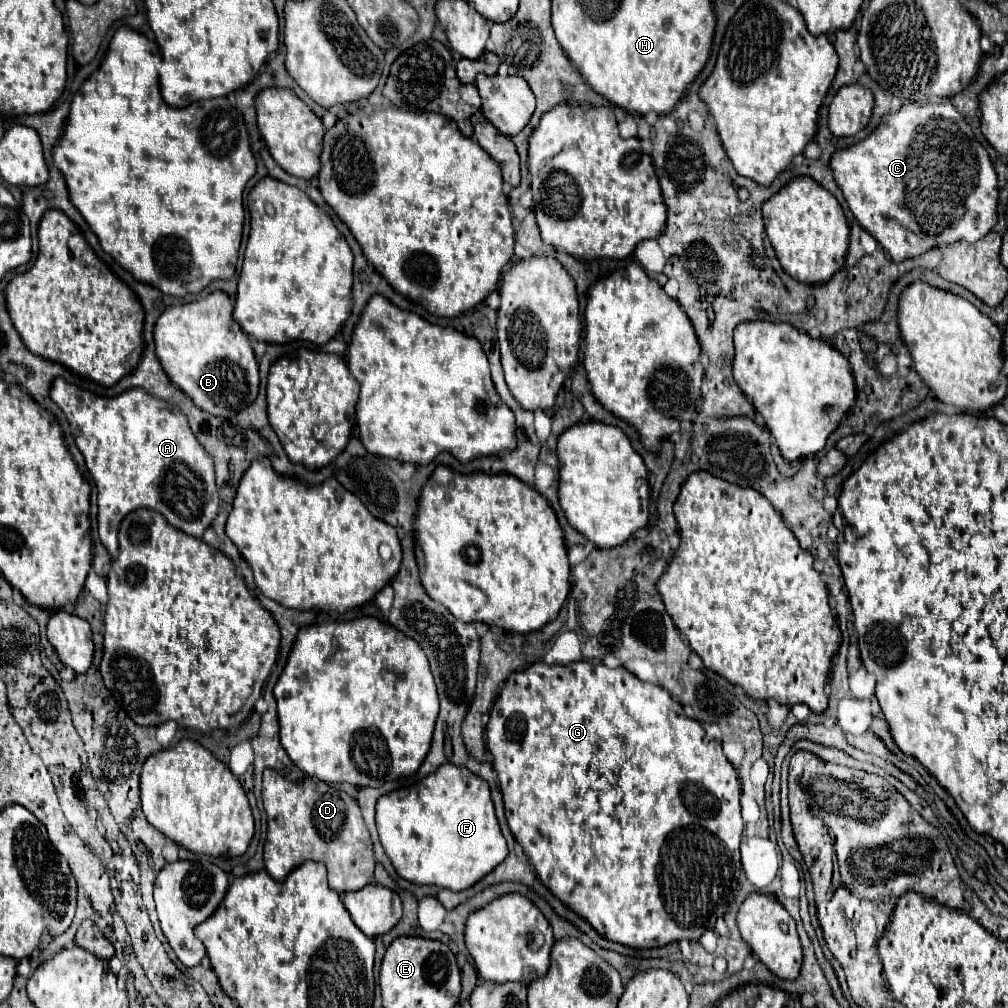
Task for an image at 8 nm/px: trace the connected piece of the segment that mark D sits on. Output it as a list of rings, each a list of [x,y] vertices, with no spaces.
[[[265,769],[263,773],[263,807],[267,813],[267,841],[265,841],[265,869],[275,881],[283,881],[291,869],[301,865],[307,859],[313,861],[323,861],[329,873],[329,887],[335,889],[337,893],[349,893],[349,891],[359,891],[365,887],[375,869],[375,855],[373,855],[373,843],[369,837],[369,831],[365,827],[361,809],[357,801],[345,793],[343,789],[335,785],[327,785],[323,781],[315,781],[311,777],[305,777],[301,783],[293,783],[285,777],[281,777],[273,769]]]

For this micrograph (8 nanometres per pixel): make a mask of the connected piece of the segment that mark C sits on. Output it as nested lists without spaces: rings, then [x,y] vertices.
[[[949,101],[925,105],[903,103],[899,111],[883,115],[879,127],[867,139],[835,151],[829,167],[855,219],[897,263],[959,239],[975,243],[985,237],[997,221],[997,173],[989,153]]]

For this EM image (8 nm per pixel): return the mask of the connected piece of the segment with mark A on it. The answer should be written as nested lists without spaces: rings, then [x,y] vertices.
[[[57,377],[53,381],[51,399],[63,409],[71,425],[75,443],[79,451],[83,453],[87,469],[97,485],[99,539],[107,547],[113,559],[117,557],[117,531],[119,531],[121,519],[127,513],[141,509],[141,507],[161,513],[173,527],[189,533],[191,537],[203,535],[203,531],[211,525],[211,521],[215,519],[219,511],[219,495],[215,487],[213,459],[199,445],[197,437],[193,435],[187,423],[187,417],[177,407],[145,393],[145,389],[127,389],[121,395],[111,397],[111,399],[95,397],[89,391],[67,383],[63,377]]]

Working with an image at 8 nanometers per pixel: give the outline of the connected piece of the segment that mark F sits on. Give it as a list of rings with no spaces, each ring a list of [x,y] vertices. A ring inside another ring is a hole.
[[[439,765],[437,771],[429,773],[425,779],[421,779],[417,785],[411,785],[411,787],[401,787],[401,789],[395,789],[387,795],[381,795],[377,799],[377,831],[379,831],[379,839],[381,839],[381,845],[387,853],[387,857],[391,859],[397,875],[401,875],[403,879],[411,881],[411,883],[417,883],[417,885],[439,885],[439,887],[447,887],[451,891],[463,891],[471,885],[475,885],[483,875],[487,875],[489,871],[493,871],[505,857],[507,857],[507,843],[501,835],[501,829],[499,829],[499,823],[497,823],[497,817],[495,817],[495,809],[493,809],[493,801],[491,801],[491,795],[489,795],[489,785],[487,781],[483,781],[481,777],[477,777],[475,773],[471,773],[469,769],[463,769],[463,767],[457,767],[457,765]]]

